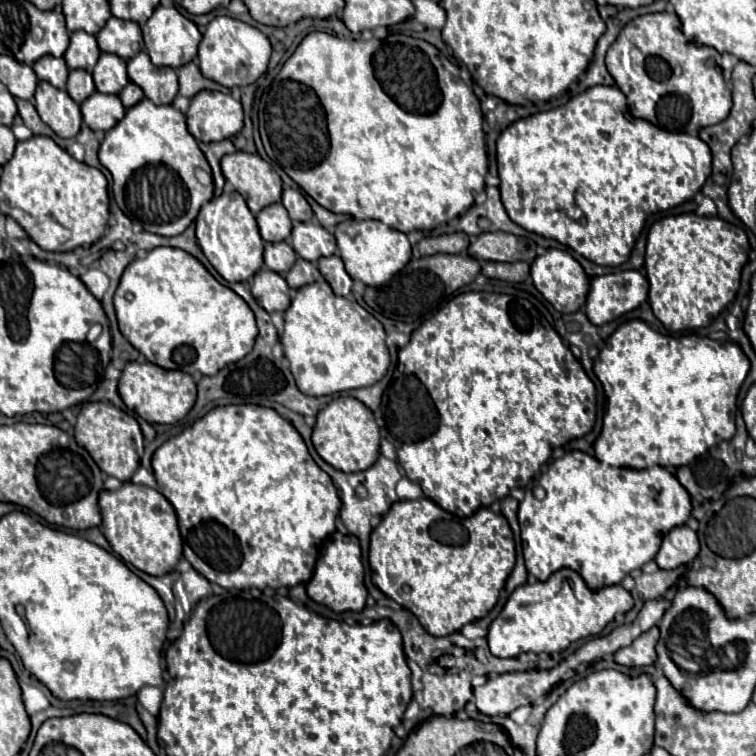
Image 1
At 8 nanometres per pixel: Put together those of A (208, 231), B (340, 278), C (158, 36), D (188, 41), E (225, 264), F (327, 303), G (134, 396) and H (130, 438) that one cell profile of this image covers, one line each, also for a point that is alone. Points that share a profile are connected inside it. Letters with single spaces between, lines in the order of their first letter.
A E
B
C D
F
G
H

